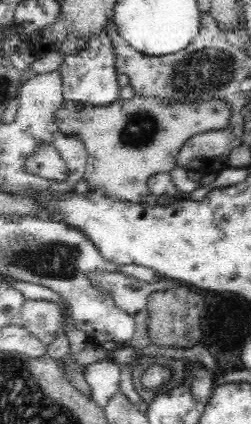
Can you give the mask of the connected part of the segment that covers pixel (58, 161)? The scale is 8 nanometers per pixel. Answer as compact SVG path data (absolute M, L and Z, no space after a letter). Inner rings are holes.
M52 144L36 146L26 162L26 169L47 179L64 180L68 176L66 163Z

